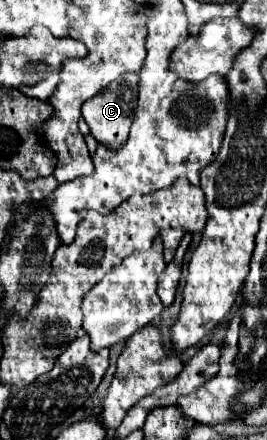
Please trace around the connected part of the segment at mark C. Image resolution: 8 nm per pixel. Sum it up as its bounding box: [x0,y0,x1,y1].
[82,75,138,149]

